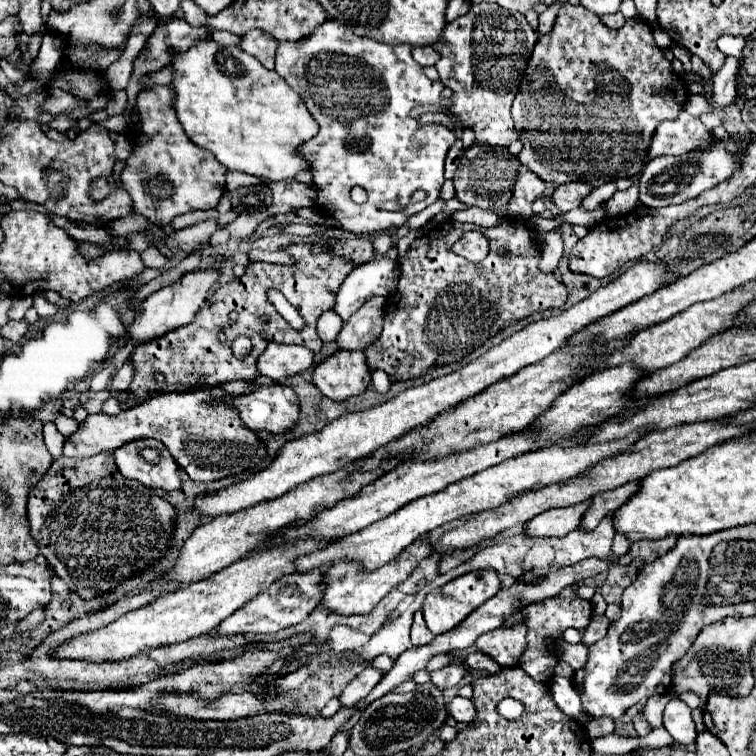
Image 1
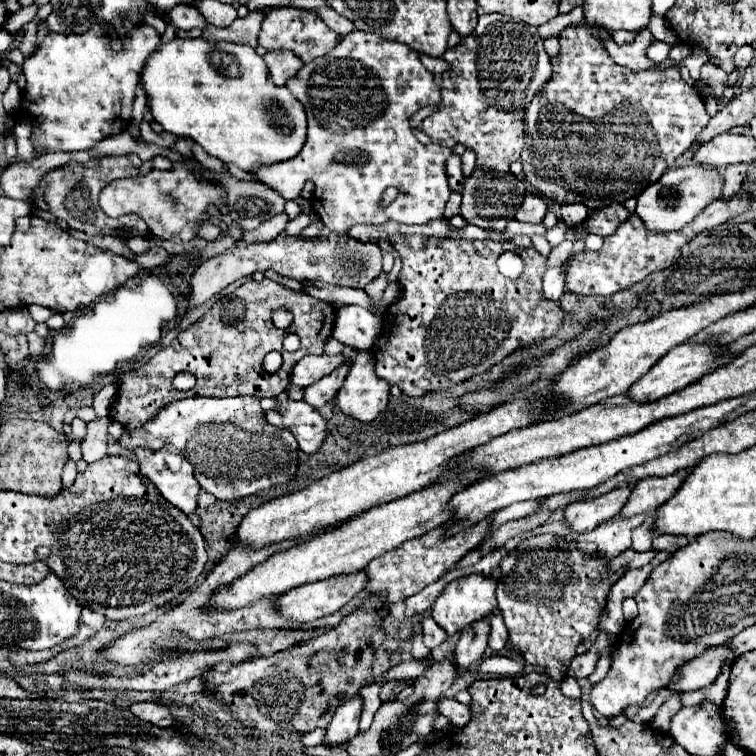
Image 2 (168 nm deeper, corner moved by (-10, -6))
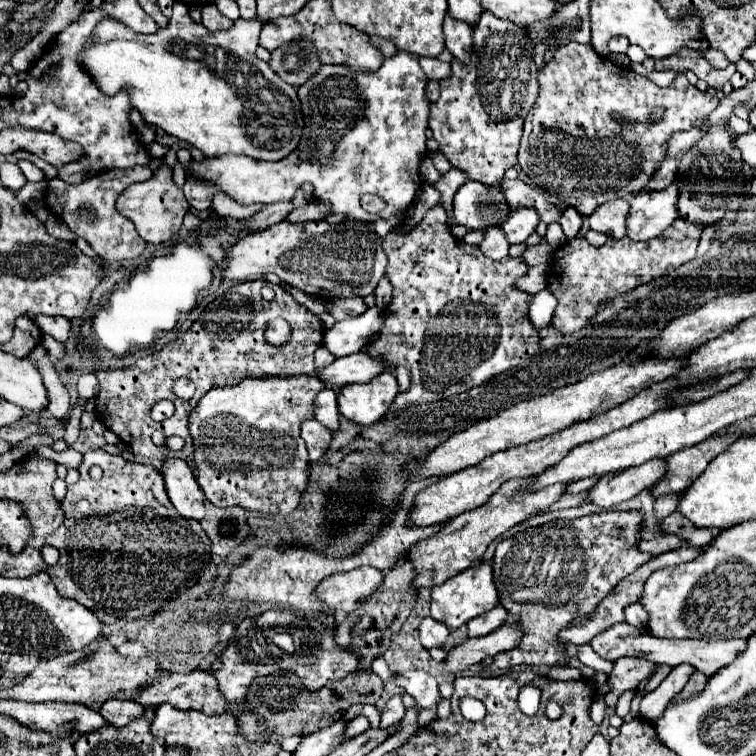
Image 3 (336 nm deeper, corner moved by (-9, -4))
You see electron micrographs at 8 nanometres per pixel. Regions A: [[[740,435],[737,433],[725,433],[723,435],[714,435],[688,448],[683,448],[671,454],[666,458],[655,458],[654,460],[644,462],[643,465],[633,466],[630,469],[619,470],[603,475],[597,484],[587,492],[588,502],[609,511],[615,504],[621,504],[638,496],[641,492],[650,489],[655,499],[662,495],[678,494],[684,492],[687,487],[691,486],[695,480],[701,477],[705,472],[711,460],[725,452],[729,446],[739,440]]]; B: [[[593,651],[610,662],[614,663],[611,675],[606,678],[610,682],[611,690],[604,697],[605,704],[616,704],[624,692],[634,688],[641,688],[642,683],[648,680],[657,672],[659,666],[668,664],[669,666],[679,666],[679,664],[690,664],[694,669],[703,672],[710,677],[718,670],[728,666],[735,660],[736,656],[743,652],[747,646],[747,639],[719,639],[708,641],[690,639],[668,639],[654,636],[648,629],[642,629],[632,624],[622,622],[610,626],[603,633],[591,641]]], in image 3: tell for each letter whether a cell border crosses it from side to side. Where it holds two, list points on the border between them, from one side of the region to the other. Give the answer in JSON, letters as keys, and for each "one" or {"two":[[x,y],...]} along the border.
{"A":{"two":[[666,459],[666,471],[661,479],[649,488]]},"B":{"two":[[613,662],[621,657],[632,656],[646,658],[658,666]]}}

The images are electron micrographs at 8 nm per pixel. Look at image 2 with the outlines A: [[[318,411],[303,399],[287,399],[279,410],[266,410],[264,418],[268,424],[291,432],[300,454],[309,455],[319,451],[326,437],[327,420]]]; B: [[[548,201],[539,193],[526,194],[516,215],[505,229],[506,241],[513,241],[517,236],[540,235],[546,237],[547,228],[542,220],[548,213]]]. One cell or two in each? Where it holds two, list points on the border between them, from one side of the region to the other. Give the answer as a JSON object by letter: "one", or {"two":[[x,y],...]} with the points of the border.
{"A":"one","B":{"two":[[514,217],[520,221],[540,223]]}}

